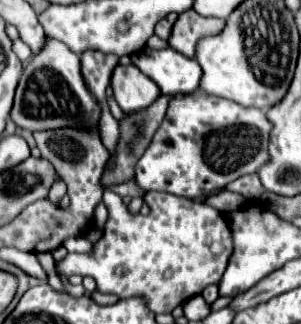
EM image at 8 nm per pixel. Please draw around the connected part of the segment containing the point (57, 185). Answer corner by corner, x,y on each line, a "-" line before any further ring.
54,179
52,187
50,187
50,195
48,195
48,199
50,199
52,203
58,205
60,197
64,197
64,195
66,195
66,185
62,183
62,179

